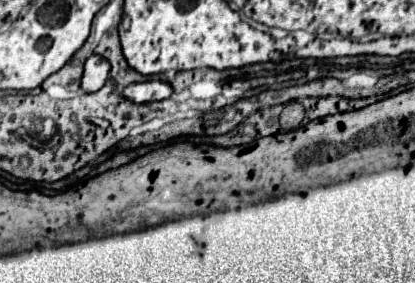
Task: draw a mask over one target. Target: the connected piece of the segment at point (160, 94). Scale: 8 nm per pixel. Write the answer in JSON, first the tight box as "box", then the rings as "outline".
{"box":[124,79,172,103],"outline":[[[152,79],[144,83],[132,83],[124,89],[124,97],[134,103],[150,103],[150,101],[162,101],[172,95],[170,83]]]}

